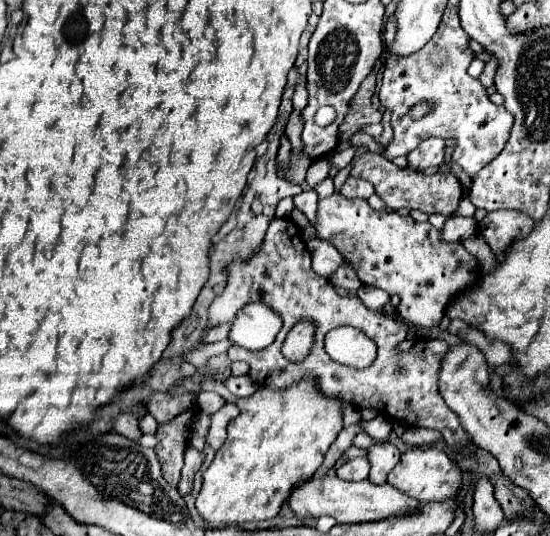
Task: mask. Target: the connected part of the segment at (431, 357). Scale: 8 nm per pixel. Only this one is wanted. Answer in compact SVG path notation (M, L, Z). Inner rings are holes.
M273 218L261 248L251 256L251 260L249 262L237 260L227 266L227 282L221 288L221 292L217 292L217 296L209 306L207 330L229 322L231 318L235 318L235 310L251 302L263 302L271 306L283 318L283 328L271 346L259 352L231 348L231 360L247 362L249 376L259 388L265 386L289 388L293 382L301 380L303 374L313 376L317 378L317 386L325 394L337 396L361 410L363 408L373 408L377 412L385 410L389 418L405 422L409 426L439 430L451 452L461 454L465 458L473 454L471 436L463 430L457 414L445 404L445 400L439 394L439 370L445 354L449 352L449 344L445 340L429 338L425 342L423 338L419 338L407 352L399 352L397 346L405 340L407 332L391 316L367 310L357 296L339 296L325 278L315 274L311 270L311 254L303 242L303 232L291 220ZM303 318L315 322L317 326L315 342L305 360L291 362L281 354L281 346L285 342L285 336L291 332L291 328ZM339 326L359 328L377 344L377 360L369 368L349 368L329 358L323 344L319 342L325 340L325 334L329 330Z

